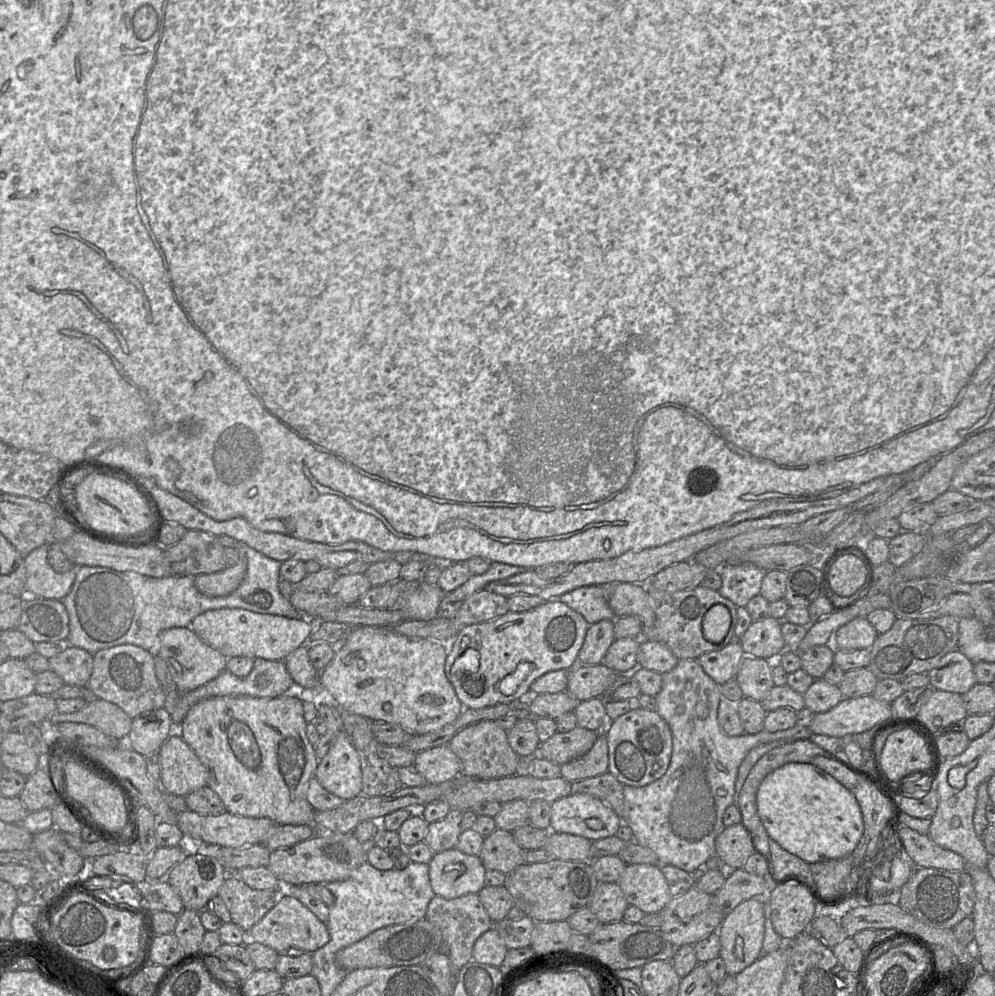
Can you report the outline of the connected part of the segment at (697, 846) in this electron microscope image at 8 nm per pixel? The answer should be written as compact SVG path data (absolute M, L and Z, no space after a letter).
M681 659L670 671L662 674L662 688L655 696L656 712L668 723L672 732L673 750L666 773L656 781L642 787L623 787L625 823L633 833L633 841L651 849L658 857L659 866L672 865L688 873L694 872L708 858L716 856L715 839L725 828L723 814L734 804L735 782L740 764L747 753L773 741L791 742L810 739L809 727L796 724L776 732L762 730L756 734L740 736L725 734L718 723L718 707L722 699L720 686L709 677L696 659Z

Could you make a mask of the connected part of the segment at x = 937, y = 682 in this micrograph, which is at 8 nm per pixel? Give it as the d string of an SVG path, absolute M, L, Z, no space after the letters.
M958 649L946 654L927 674L936 690L966 694L977 682L974 664Z

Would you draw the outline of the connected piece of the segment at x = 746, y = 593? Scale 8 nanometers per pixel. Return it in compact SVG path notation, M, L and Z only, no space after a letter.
M726 564L720 567L722 585L718 592L731 600L737 607L745 607L756 595L760 594L766 570L752 564Z

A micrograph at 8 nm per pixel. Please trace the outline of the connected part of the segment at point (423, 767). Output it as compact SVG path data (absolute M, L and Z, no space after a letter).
M448 744L416 753L413 766L426 784L440 784L461 775L461 762Z

